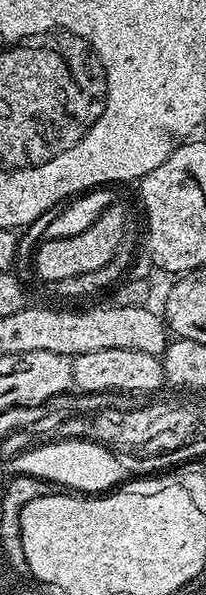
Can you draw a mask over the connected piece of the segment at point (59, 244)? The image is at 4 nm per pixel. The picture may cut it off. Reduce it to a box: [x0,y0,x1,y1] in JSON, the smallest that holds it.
[33,203,128,283]

